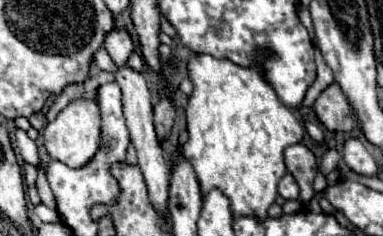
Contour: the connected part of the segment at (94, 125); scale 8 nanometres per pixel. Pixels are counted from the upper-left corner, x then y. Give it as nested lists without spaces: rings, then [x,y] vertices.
[[[81,97],[81,99],[71,101],[65,109],[61,109],[61,113],[57,115],[55,121],[47,123],[47,127],[43,131],[45,147],[51,155],[51,159],[57,159],[69,167],[83,167],[85,163],[89,163],[89,159],[93,159],[93,155],[97,153],[97,147],[99,147],[99,139],[101,139],[99,125],[101,125],[101,115],[99,115],[97,99]]]

